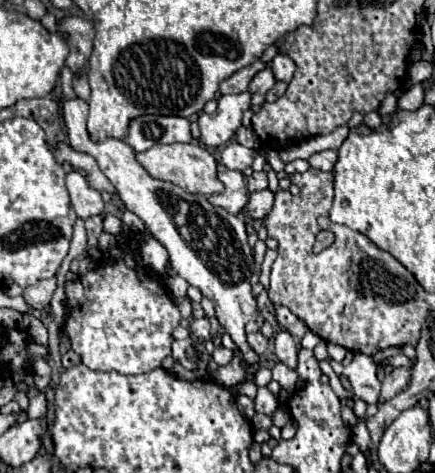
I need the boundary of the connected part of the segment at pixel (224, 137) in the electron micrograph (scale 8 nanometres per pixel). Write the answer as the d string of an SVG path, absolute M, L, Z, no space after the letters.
M250 92L220 96L214 114L200 114L198 124L202 130L200 142L206 148L226 144L242 126L242 114L250 108Z

